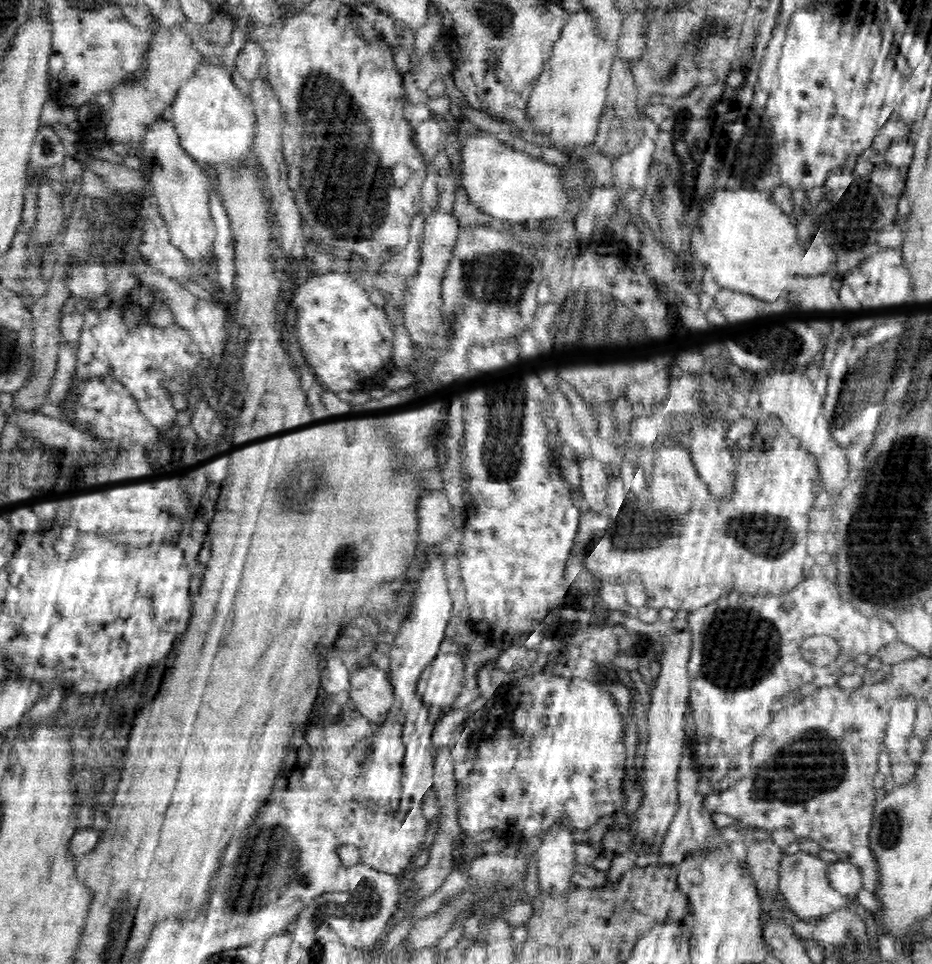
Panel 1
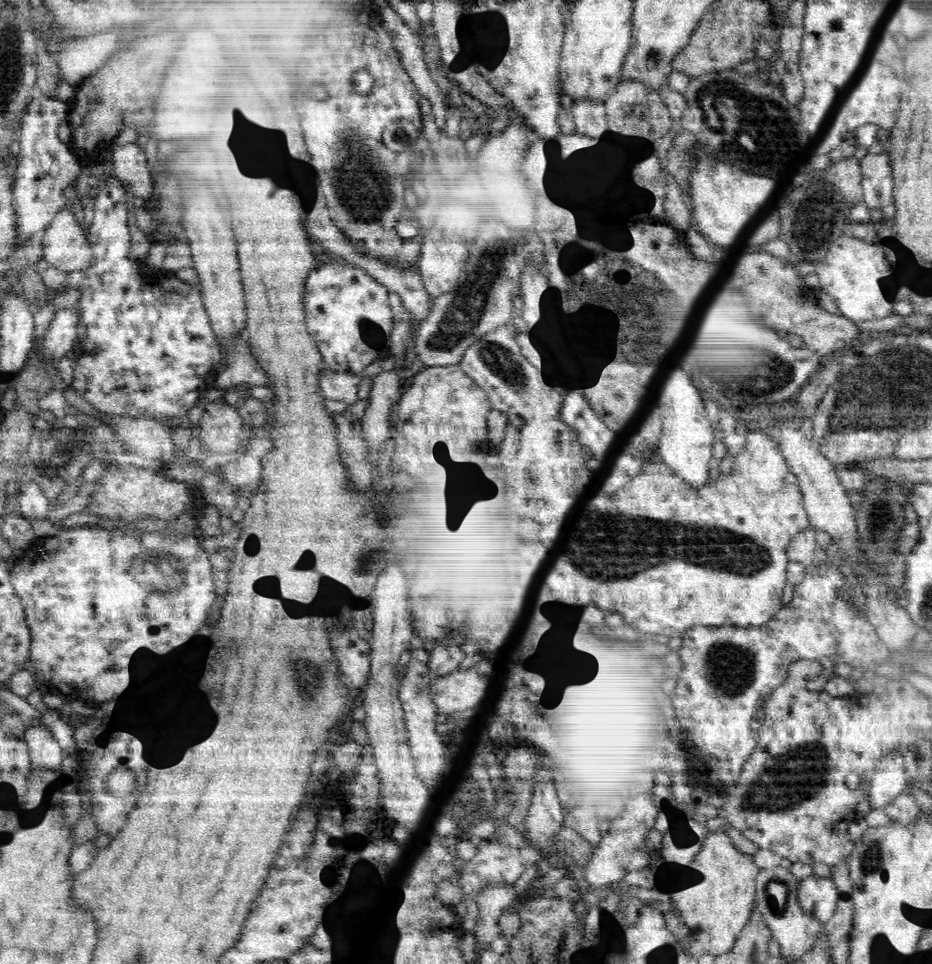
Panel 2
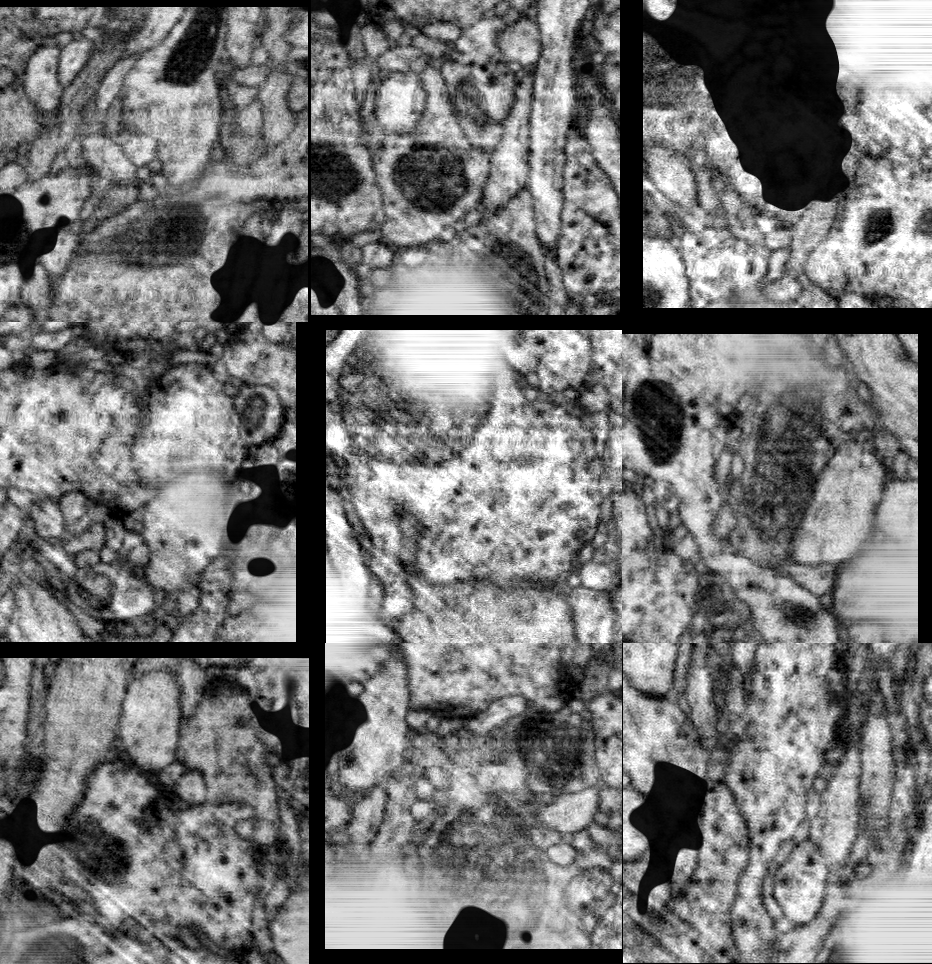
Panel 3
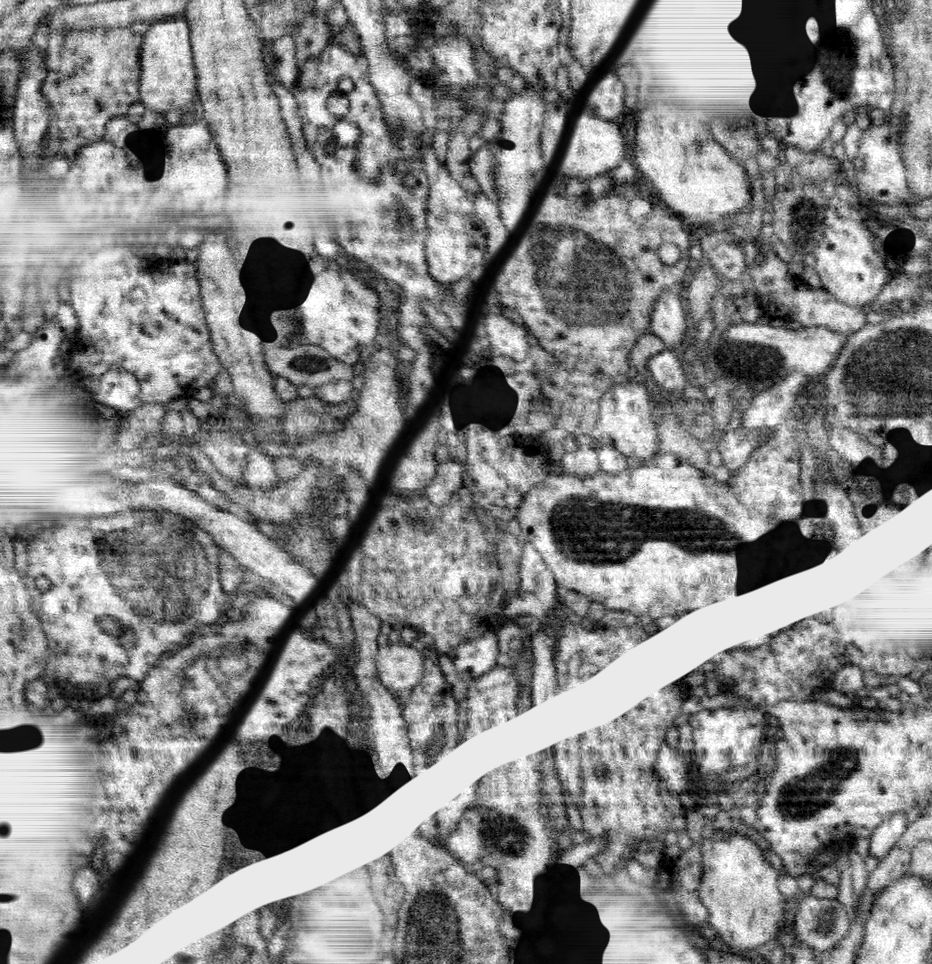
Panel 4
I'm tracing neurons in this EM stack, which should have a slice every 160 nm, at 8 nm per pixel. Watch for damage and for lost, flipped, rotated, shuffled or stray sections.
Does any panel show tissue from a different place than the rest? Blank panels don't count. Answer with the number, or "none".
none

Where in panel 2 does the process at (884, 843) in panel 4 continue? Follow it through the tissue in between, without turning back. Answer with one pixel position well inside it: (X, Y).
(889, 779)

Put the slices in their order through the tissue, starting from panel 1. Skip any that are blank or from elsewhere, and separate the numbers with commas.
1, 2, 4, 3

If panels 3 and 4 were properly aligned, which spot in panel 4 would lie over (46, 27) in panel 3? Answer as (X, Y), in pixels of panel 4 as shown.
(547, 321)

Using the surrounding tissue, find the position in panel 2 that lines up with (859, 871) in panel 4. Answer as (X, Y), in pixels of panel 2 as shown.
(847, 853)

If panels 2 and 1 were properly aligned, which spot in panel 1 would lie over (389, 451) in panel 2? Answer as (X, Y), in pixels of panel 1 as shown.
(365, 445)

